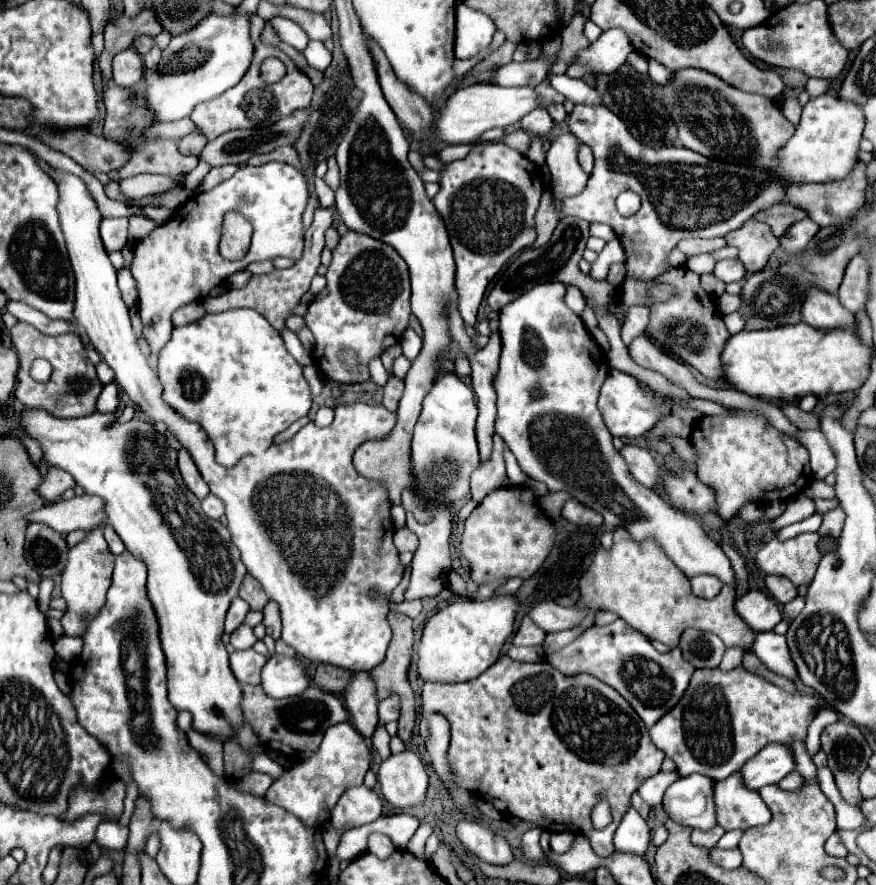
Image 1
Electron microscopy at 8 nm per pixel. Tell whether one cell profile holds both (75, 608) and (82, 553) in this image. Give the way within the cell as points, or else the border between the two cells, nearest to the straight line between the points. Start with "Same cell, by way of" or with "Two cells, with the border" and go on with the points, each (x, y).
Same cell, by way of (85, 594)

